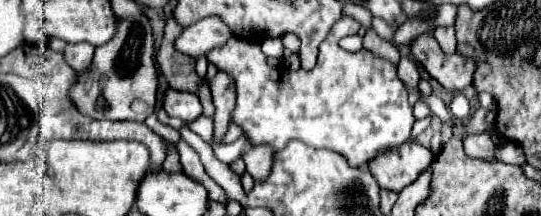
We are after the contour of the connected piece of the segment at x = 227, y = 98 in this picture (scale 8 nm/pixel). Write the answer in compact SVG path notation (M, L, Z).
M217 72L217 76L209 82L213 92L213 104L215 104L215 122L213 122L213 140L221 144L221 140L227 134L227 126L231 122L233 106L235 106L235 90L233 82L227 74Z

